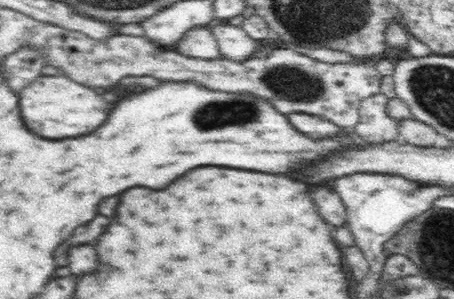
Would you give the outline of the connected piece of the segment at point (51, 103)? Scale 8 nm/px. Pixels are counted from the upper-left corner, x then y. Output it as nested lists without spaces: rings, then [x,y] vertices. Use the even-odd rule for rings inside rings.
[[[46,72],[42,77],[38,76],[19,93],[24,123],[30,131],[46,139],[66,139],[92,133],[106,121],[110,111],[110,105],[94,89],[88,89],[75,81],[68,81],[68,77],[50,72]]]

